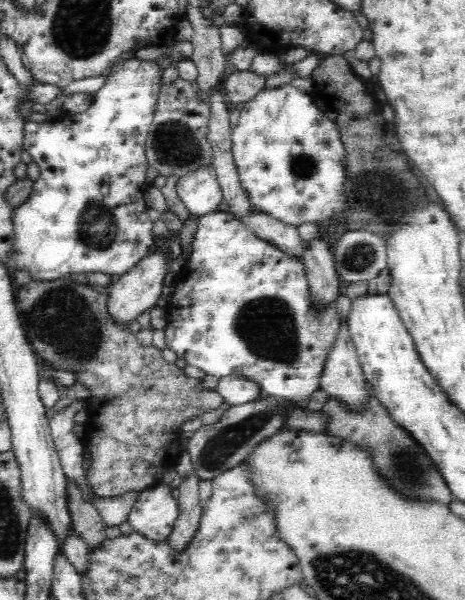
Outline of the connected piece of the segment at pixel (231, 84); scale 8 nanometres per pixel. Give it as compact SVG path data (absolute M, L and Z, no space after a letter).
M230 71L230 76L221 89L226 102L234 104L246 103L255 99L263 89L265 83L263 76L245 71Z

